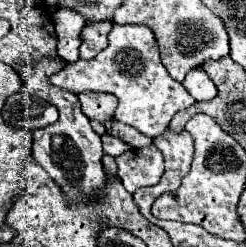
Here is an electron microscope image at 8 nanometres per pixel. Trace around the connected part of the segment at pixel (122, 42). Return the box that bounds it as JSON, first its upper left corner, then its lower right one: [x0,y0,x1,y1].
[52,24,196,138]

